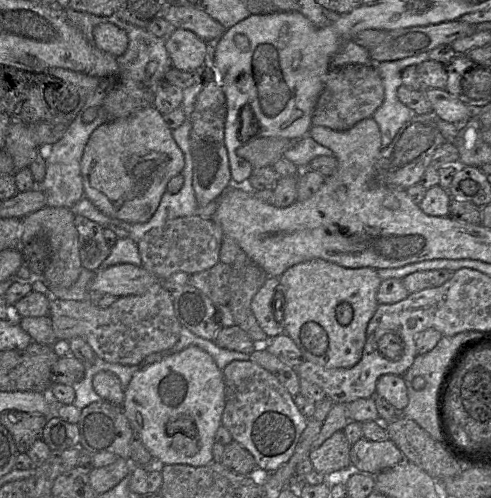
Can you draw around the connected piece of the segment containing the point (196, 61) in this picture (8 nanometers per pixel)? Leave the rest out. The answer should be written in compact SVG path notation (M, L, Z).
M176 28L165 44L172 67L182 71L200 71L206 66L207 42L194 32Z

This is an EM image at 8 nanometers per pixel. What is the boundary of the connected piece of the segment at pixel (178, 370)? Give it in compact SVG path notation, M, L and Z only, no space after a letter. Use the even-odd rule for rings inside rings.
M194 345L136 372L124 389L122 403L136 436L159 465L205 466L212 463L212 447L217 429L222 425L224 407L225 384L222 370L208 352ZM179 426L183 428L177 429ZM189 426L194 426L195 432L192 433L198 442L198 451L193 456L186 456L172 448L169 435L173 428L182 433L187 432Z

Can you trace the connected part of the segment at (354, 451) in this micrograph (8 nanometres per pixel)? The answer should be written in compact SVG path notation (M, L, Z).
M364 437L351 446L350 459L352 470L373 476L407 461L390 439L376 442Z

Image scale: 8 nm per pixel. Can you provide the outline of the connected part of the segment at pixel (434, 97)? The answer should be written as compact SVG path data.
M426 88L423 92L431 104L432 113L442 120L457 123L468 120L472 116L472 109L445 89Z

